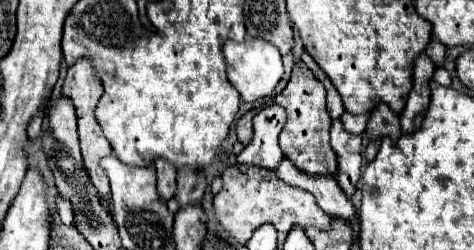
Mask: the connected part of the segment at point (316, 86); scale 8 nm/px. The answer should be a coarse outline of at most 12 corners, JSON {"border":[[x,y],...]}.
{"border":[[303,62],[273,98],[287,122],[283,156],[337,178],[325,88]]}

